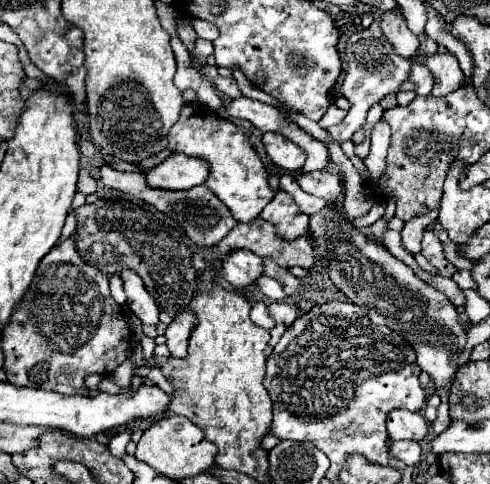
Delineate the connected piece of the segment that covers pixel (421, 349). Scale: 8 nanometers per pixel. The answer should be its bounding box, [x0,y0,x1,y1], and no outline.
[309,203,467,387]

